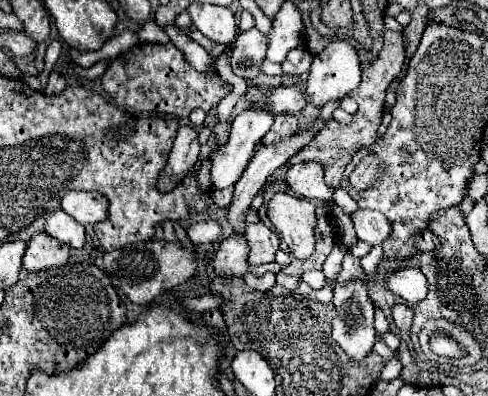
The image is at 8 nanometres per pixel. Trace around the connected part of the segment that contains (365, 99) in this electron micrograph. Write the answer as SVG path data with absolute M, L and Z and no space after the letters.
M384 31L384 47L378 55L378 61L366 69L362 69L362 81L360 85L350 91L350 97L358 103L358 111L354 113L350 123L338 123L334 119L330 119L326 123L324 129L320 129L320 133L300 151L289 160L291 164L296 161L318 161L324 171L326 171L326 185L328 187L338 187L342 181L342 173L346 169L346 165L350 163L352 155L362 149L368 147L376 141L376 131L380 127L382 121L382 109L384 109L384 95L388 85L392 83L394 77L400 75L404 65L404 45L402 45L402 33L396 31Z

